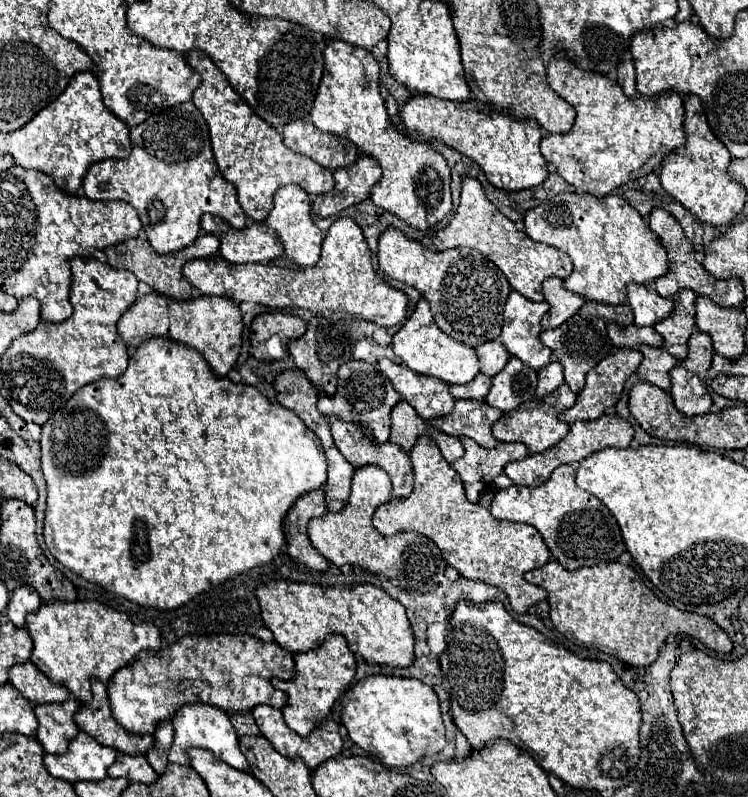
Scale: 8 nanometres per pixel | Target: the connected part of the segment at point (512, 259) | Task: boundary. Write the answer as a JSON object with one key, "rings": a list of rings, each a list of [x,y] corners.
{"rings":[[[466,176],[462,180],[460,206],[458,206],[456,214],[452,216],[450,224],[446,228],[438,230],[432,240],[434,240],[436,250],[448,250],[448,248],[460,248],[460,246],[470,246],[470,248],[480,250],[486,258],[490,258],[506,274],[510,286],[516,292],[520,292],[524,298],[534,300],[534,302],[544,300],[542,282],[548,276],[558,276],[564,280],[572,274],[572,260],[568,258],[568,254],[564,254],[562,250],[556,250],[554,246],[534,242],[526,236],[526,232],[516,230],[514,222],[510,218],[506,218],[486,198],[482,184],[472,176]]]}

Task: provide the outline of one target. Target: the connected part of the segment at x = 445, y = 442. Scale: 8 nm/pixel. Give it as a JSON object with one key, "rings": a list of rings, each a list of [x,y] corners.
{"rings":[[[438,430],[438,448],[440,448],[442,456],[448,462],[454,462],[454,460],[458,460],[464,454],[464,448],[462,448],[460,440],[454,438],[454,436],[450,436],[450,434],[444,434],[440,430]]]}

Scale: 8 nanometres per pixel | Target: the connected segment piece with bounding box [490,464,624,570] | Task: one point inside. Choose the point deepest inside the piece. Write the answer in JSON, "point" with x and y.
{"point":[579,530]}

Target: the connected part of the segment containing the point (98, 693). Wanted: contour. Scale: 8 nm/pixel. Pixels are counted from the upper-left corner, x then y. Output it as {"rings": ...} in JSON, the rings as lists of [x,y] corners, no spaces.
{"rings":[[[92,678],[90,704],[82,704],[82,708],[74,714],[74,722],[78,724],[80,730],[88,732],[98,744],[112,746],[122,754],[132,754],[132,756],[146,754],[148,748],[152,748],[154,744],[154,736],[128,732],[114,720],[110,712],[106,686],[98,678]]]}

